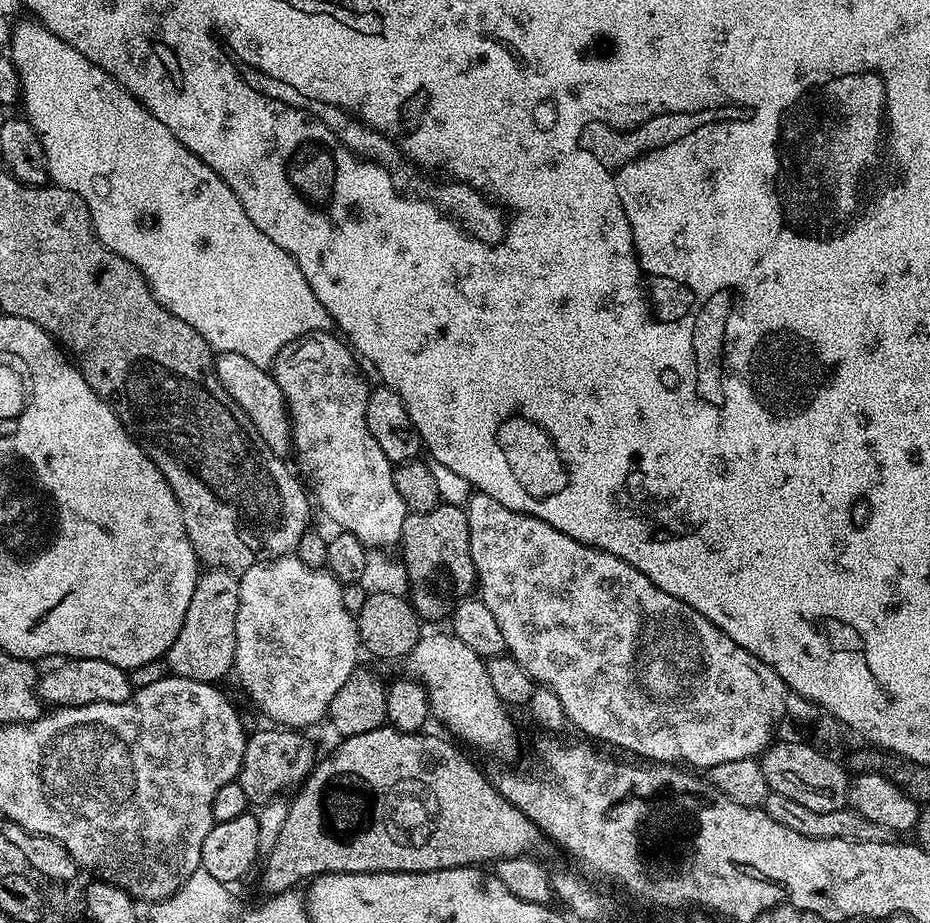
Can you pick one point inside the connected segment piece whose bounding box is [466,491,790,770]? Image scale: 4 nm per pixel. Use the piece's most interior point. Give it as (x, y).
(634, 666)

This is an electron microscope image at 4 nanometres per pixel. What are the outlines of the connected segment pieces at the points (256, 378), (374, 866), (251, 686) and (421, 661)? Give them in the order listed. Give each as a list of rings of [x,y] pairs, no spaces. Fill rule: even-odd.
[[[221,352],[215,361],[216,377],[218,382],[222,382],[222,390],[226,390],[226,394],[230,394],[238,406],[242,406],[250,422],[254,422],[254,430],[262,434],[266,446],[270,446],[276,456],[287,457],[292,442],[292,418],[288,415],[288,404],[271,371],[262,366],[254,366],[254,362],[250,362],[250,358],[242,358],[242,354]]]
[[[385,726],[378,730],[370,730],[370,734],[354,734],[345,736],[340,745],[321,759],[303,784],[299,785],[296,797],[291,797],[289,814],[283,823],[282,832],[274,850],[263,861],[264,873],[260,876],[260,884],[265,893],[275,894],[295,889],[298,884],[311,881],[325,872],[437,872],[443,868],[466,868],[469,866],[488,866],[502,858],[515,856],[532,856],[535,848],[542,841],[540,830],[516,806],[514,806],[499,790],[495,783],[487,780],[458,749],[451,739],[443,740],[440,736],[424,736],[420,732],[400,732],[398,729]]]
[[[296,554],[278,556],[274,560],[261,562],[245,568],[239,573],[240,597],[238,598],[238,618],[236,619],[236,662],[234,665],[235,675],[240,675],[240,684],[248,691],[248,696],[269,716],[271,723],[276,726],[283,726],[293,730],[308,730],[311,724],[325,719],[330,702],[334,702],[334,694],[342,690],[346,678],[358,667],[356,655],[361,655],[362,645],[360,635],[356,629],[356,618],[353,613],[342,606],[342,585],[340,581],[332,577],[327,567],[311,568],[302,562]]]
[[[436,632],[433,636],[421,635],[418,646],[414,646],[414,650],[406,658],[406,665],[408,664],[409,670],[412,671],[409,673],[419,680],[426,690],[429,713],[435,719],[437,716],[453,732],[451,735],[457,741],[465,740],[470,747],[481,748],[482,751],[489,752],[500,760],[514,759],[516,751],[520,748],[519,742],[516,741],[516,728],[508,717],[509,709],[498,698],[498,694],[494,694],[494,685],[486,674],[485,657],[479,656],[457,636],[444,632]]]

